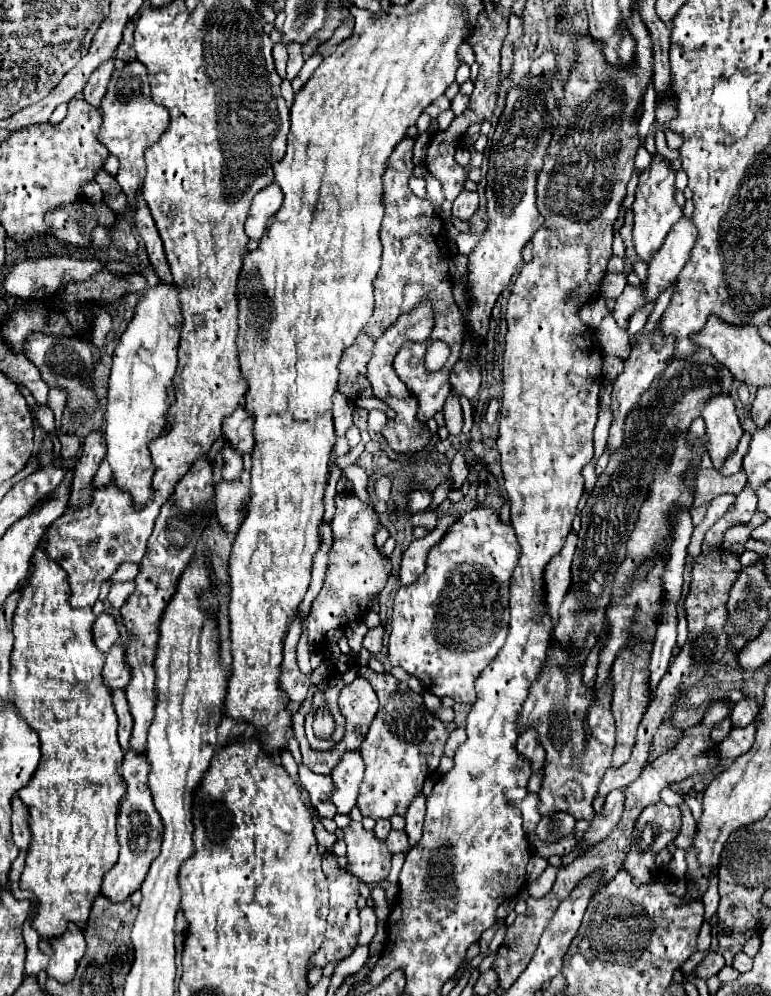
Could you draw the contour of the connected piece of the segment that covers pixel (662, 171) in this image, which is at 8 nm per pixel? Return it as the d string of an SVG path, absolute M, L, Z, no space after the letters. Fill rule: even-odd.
M655 153L653 161L643 173L639 175L639 185L633 201L633 241L637 255L647 261L651 257L651 251L657 251L663 245L663 239L667 231L683 217L681 207L675 201L675 171L671 167L671 161L663 155Z

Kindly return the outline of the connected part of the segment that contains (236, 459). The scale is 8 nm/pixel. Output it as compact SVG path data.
M229 443L223 447L223 479L225 481L237 481L243 471L243 457L229 447Z

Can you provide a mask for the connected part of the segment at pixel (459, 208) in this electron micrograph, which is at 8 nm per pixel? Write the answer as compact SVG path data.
M461 191L457 195L457 199L453 201L453 207L451 207L451 213L453 217L459 217L463 221L467 221L479 207L479 197L475 191Z

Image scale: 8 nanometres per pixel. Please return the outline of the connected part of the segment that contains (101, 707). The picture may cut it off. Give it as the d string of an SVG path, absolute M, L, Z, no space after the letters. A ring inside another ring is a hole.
M37 547L35 555L33 555L33 569L25 581L25 585L21 587L21 597L17 601L17 609L15 609L15 617L13 617L13 635L15 635L15 647L11 653L11 701L15 705L15 713L39 735L41 741L41 763L39 769L35 771L31 783L27 783L27 787L19 789L19 799L23 801L23 805L29 809L29 829L31 829L31 843L27 849L27 861L25 861L25 871L21 875L19 887L21 889L29 889L33 891L33 895L39 901L39 911L35 915L35 919L31 921L31 925L37 929L37 933L47 939L51 935L61 935L67 929L67 923L73 921L79 927L85 927L87 923L87 915L91 909L93 899L99 895L101 889L101 881L105 877L105 873L117 863L117 811L119 811L119 801L125 795L125 783L121 779L121 759L123 759L123 751L119 747L117 741L117 715L113 709L113 697L111 697L111 687L105 685L105 679L101 675L103 665L105 665L105 657L103 653L99 653L99 649L93 643L93 623L95 623L95 613L91 607L87 609L73 609L69 605L69 581L67 581L67 573L53 561L47 557L47 549L45 547Z

